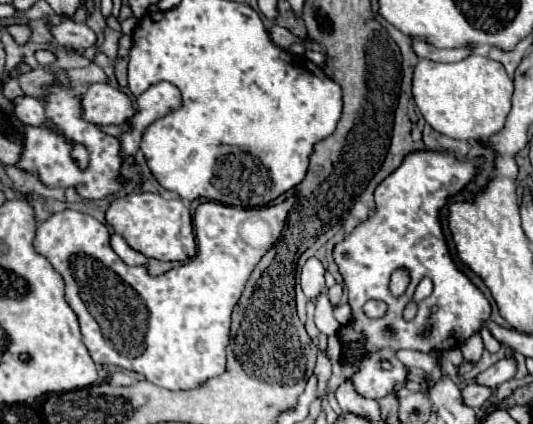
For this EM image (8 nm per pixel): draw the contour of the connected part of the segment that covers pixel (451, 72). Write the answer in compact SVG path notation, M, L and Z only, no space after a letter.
M468 55L458 63L434 63L420 59L414 69L412 93L428 125L442 135L466 141L490 137L504 127L504 119L510 111L512 81L498 61L482 55Z

